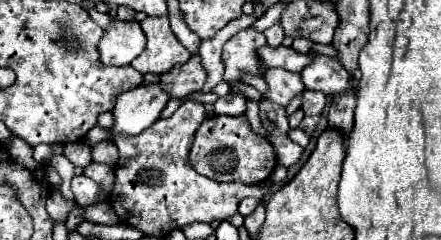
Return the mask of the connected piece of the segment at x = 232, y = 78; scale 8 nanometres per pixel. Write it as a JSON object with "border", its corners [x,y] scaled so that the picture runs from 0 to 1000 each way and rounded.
{"border":[[[556,117],[542,142],[533,142],[510,192],[506,192],[506,267],[510,267],[510,342],[546,342],[551,308],[578,308],[592,317],[601,275],[587,258],[587,192],[601,192],[605,167],[592,133],[574,117]]]}

